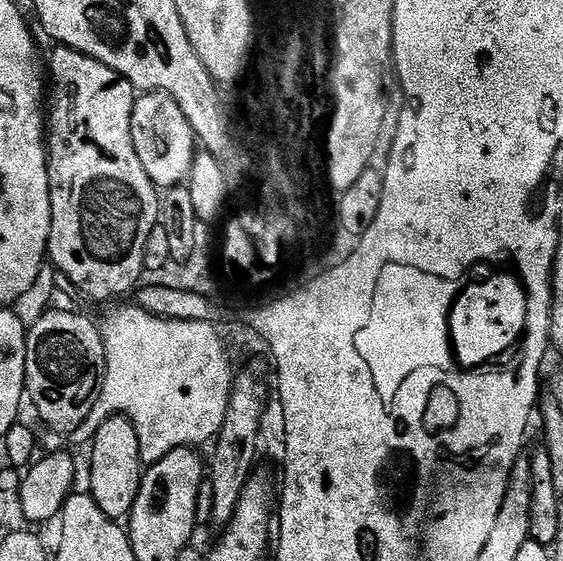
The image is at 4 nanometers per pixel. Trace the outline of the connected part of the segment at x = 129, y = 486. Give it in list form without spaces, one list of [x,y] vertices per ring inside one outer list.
[[[124,414],[109,418],[91,445],[92,488],[90,488],[90,495],[111,520],[119,521],[120,516],[127,517],[138,498],[142,475],[140,448],[142,448],[142,441],[138,438],[136,427]]]

